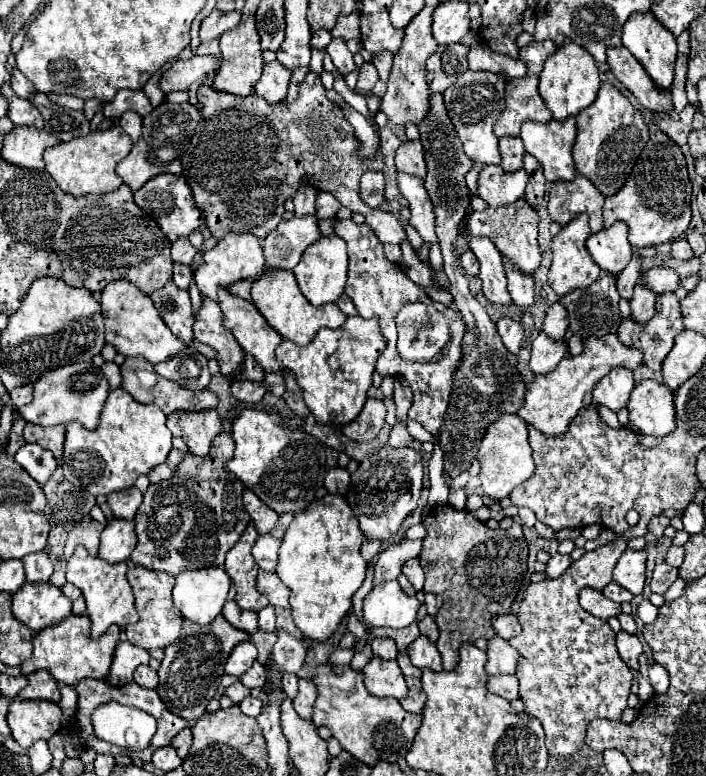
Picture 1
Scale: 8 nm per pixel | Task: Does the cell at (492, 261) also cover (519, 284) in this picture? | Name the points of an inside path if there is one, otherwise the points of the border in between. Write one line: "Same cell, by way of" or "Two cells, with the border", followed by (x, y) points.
Two cells, with the border (505, 259), (503, 263), (505, 273), (508, 279), (507, 289), (514, 304)

